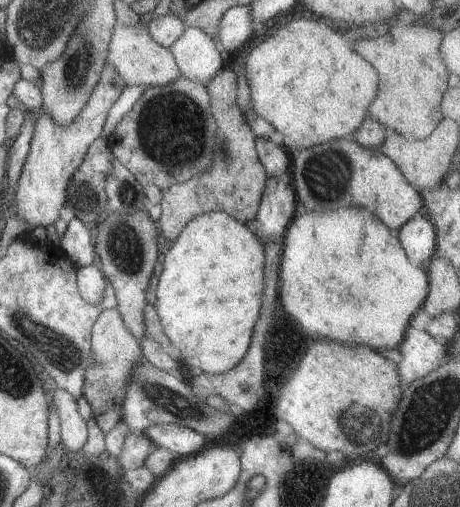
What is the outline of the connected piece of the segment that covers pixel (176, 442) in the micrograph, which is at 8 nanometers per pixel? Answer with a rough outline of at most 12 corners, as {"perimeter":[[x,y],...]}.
{"perimeter":[[160,424],[144,433],[177,457],[196,455],[206,438],[182,426]]}

